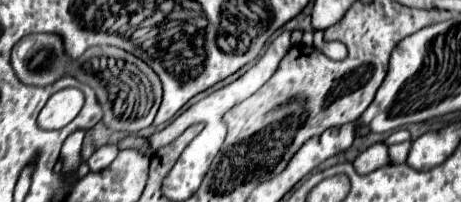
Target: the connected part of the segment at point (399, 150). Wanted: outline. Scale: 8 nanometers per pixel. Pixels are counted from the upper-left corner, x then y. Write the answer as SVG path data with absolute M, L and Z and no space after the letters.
M410 141L398 143L398 145L390 145L390 159L392 163L404 163L410 151Z

